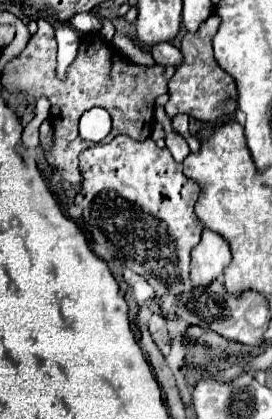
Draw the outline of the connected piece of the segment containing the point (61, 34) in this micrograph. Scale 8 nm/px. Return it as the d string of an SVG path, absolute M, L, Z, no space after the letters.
M50 20L54 24L54 34L56 34L56 42L58 42L58 78L64 80L66 78L66 68L72 64L72 60L78 54L78 46L82 40L82 32L72 30L70 26L64 26L62 22Z

